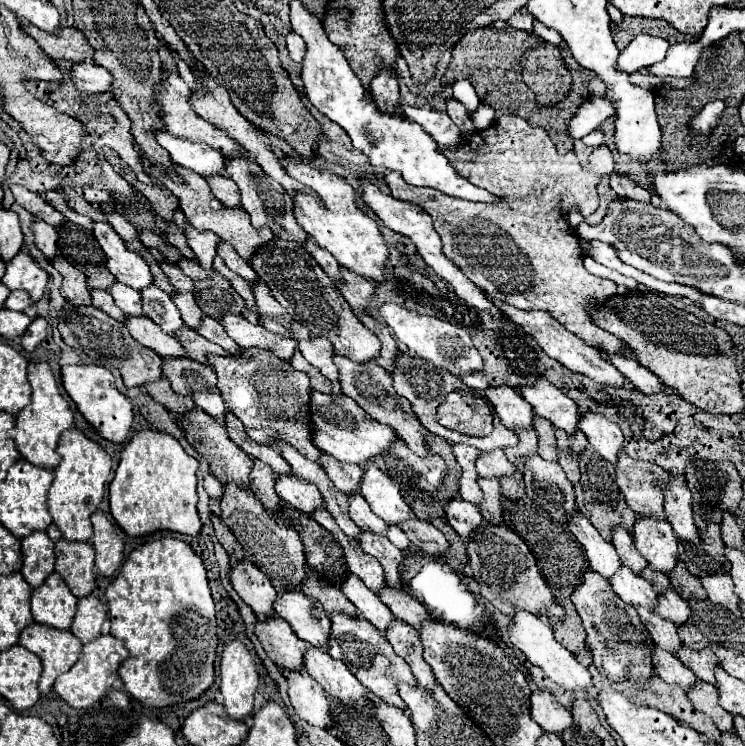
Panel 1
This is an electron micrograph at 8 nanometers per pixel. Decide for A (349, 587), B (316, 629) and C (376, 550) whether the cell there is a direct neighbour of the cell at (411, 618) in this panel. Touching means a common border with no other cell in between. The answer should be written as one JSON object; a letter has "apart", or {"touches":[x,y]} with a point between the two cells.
{"A":{"touches":[385,605]},"B":"apart","C":{"touches":[393,587]}}

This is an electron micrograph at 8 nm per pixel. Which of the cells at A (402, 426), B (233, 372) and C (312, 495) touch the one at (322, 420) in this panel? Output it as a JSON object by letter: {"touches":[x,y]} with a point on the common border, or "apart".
{"A":{"touches":[367,412]},"B":{"touches":[311,425]},"C":"apart"}

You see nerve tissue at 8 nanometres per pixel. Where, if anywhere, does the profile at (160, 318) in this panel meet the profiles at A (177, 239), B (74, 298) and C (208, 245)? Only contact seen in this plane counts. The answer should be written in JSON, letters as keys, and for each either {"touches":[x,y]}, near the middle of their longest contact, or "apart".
{"A":"apart","B":"apart","C":"apart"}

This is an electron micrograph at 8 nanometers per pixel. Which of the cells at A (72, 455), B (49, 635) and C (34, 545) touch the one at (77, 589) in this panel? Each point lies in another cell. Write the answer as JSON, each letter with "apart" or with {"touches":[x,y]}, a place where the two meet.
{"A":{"touches":[75,541]},"B":"apart","C":{"touches":[54,557]}}

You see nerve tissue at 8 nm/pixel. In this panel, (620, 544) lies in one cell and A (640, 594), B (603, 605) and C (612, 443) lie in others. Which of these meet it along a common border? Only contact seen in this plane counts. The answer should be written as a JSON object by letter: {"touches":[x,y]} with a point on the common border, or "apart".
{"A":{"touches":[630,569]},"B":"apart","C":"apart"}

